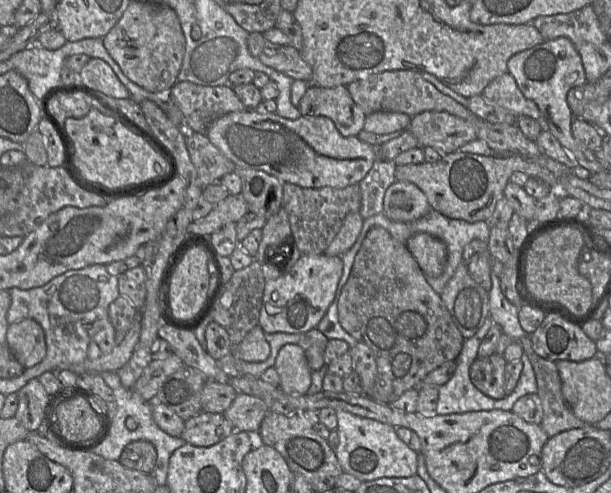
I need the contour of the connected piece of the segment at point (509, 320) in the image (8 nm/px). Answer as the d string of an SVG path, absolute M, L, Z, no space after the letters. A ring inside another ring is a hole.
M491 270L491 289L489 292L489 316L494 324L501 327L502 333L507 334L513 341L519 341L528 335L518 319L519 307L512 304L502 293L500 278Z

